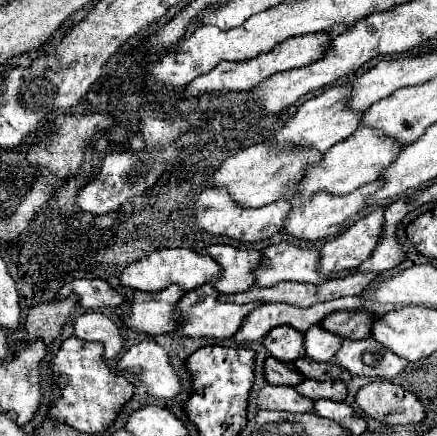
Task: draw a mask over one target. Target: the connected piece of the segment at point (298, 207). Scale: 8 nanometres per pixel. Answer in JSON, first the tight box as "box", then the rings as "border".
{"box":[282,182,380,242],"border":[[[372,182],[372,184],[366,184],[358,190],[354,190],[352,194],[346,194],[346,196],[332,196],[332,194],[316,194],[312,198],[290,198],[290,212],[284,220],[284,228],[282,232],[288,234],[288,236],[294,236],[298,240],[308,240],[308,242],[316,242],[316,240],[322,240],[326,236],[336,236],[344,222],[348,222],[354,214],[358,214],[364,206],[364,200],[374,194],[376,190],[380,188],[378,182]]]}

